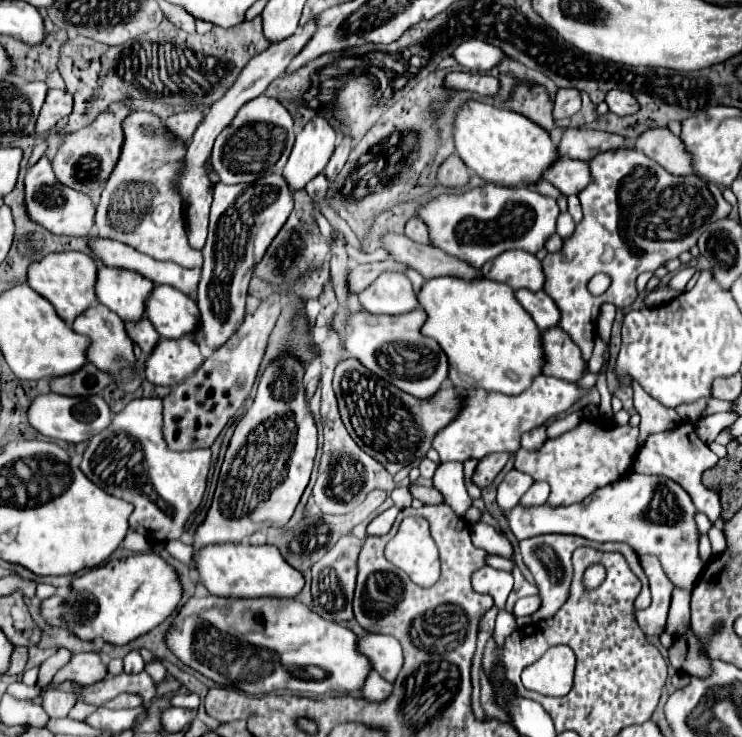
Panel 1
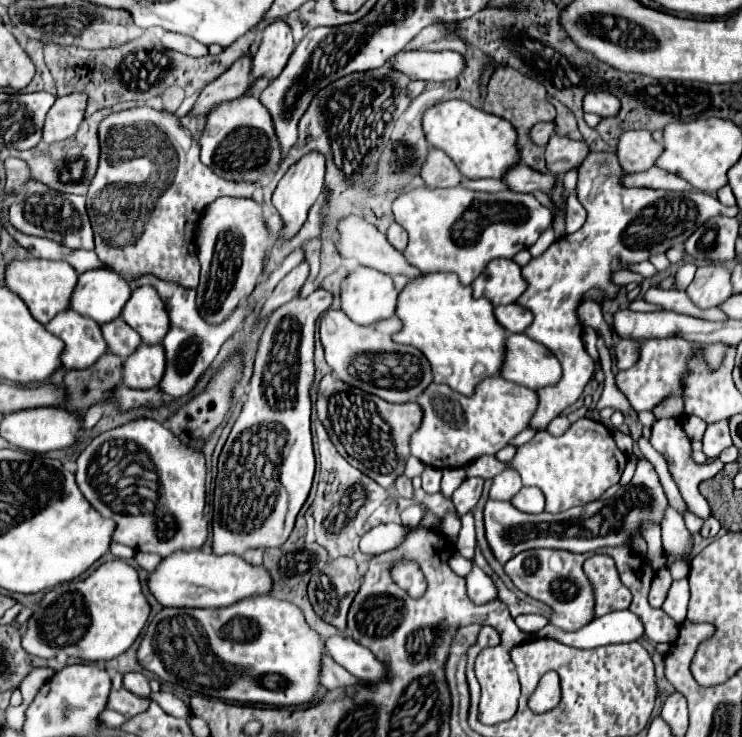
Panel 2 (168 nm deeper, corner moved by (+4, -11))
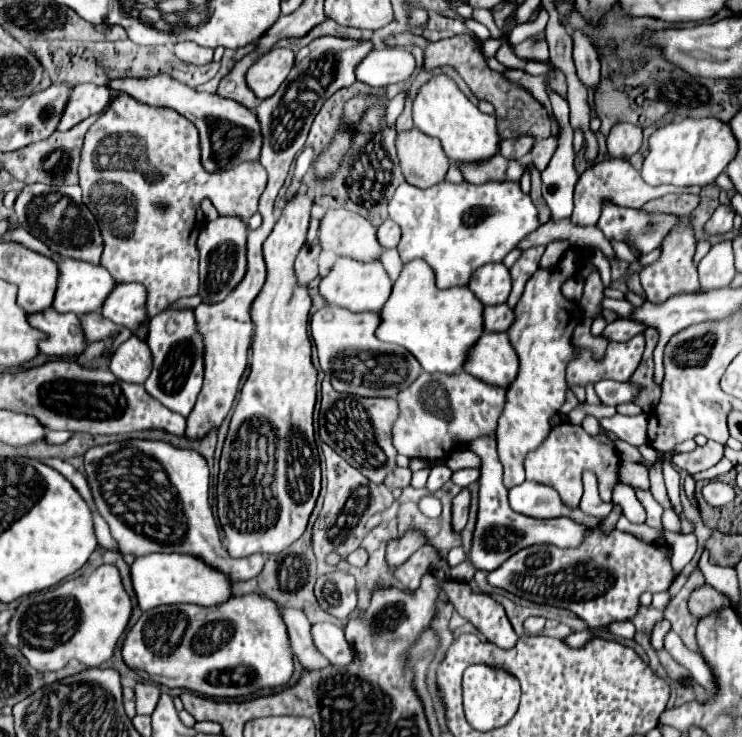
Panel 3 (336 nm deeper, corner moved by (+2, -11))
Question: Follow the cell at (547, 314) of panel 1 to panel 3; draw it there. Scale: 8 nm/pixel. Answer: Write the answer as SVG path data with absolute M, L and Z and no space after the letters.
M507 304L489 306L483 310L483 328L485 332L505 332L513 324L515 316Z

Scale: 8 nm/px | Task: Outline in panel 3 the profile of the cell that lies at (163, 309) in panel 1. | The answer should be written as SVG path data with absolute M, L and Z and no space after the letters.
M137 282L117 284L113 292L109 292L105 304L101 306L101 314L111 322L125 326L129 330L137 330L145 316L145 288Z

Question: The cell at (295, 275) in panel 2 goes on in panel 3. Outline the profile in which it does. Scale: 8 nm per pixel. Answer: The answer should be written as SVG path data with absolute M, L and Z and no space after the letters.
M317 240L305 242L295 260L295 274L301 286L307 286L313 278L317 278L317 258L321 254L321 244Z

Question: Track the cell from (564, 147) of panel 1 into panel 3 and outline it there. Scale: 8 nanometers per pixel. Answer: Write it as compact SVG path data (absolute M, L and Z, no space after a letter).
M553 136L545 138L545 140L535 140L535 144L531 148L531 162L533 162L533 166L537 170L543 170L549 164L555 148L557 148L557 138L553 138Z

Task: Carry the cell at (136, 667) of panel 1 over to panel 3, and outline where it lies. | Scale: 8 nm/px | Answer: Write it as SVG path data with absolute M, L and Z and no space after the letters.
M137 684L137 688L135 688L137 714L151 716L153 710L155 710L155 706L157 706L159 696L161 696L159 686L155 686L155 684Z

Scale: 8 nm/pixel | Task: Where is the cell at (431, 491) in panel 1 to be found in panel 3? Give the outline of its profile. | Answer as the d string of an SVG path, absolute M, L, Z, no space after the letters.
M395 468L385 480L383 484L389 488L405 488L411 482L411 470L409 468Z

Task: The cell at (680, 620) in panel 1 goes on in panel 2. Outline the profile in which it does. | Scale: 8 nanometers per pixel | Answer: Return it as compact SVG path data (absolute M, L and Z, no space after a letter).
M665 568L655 574L655 580L653 580L651 592L649 592L649 604L651 604L653 608L659 608L659 606L665 602L667 592L669 592L669 588L671 588L671 582L673 582L673 580L671 580L671 574L669 574Z

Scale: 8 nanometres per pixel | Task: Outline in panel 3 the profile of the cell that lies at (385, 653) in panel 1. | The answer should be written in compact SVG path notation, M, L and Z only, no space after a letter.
M317 622L311 626L311 638L315 648L337 666L347 666L353 660L353 650L347 644L343 630L331 622Z

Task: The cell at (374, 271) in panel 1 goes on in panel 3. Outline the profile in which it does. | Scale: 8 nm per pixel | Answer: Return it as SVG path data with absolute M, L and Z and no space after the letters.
M301 192L291 198L281 212L279 222L263 244L263 258L267 266L267 280L253 300L251 318L255 324L251 342L249 378L241 388L239 402L233 410L229 432L221 454L221 470L217 482L217 514L225 532L227 550L233 558L245 558L251 554L279 554L289 548L307 528L309 516L315 508L321 490L321 468L319 452L313 436L313 408L317 394L317 370L311 362L311 340L309 340L309 310L311 298L307 288L301 288L295 280L293 262L299 248L305 244L309 228L311 198Z

